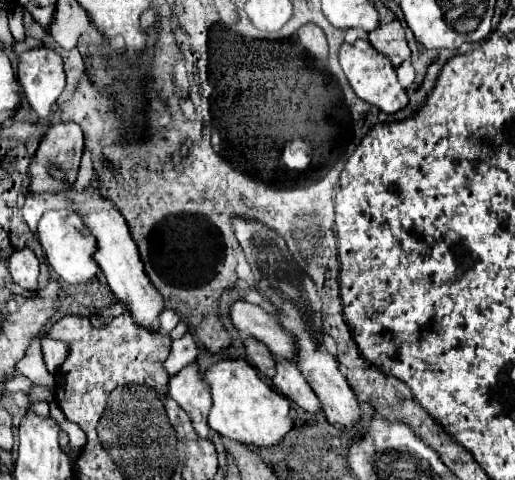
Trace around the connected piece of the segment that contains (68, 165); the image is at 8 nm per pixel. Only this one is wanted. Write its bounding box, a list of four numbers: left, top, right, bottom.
[28,122,84,194]

